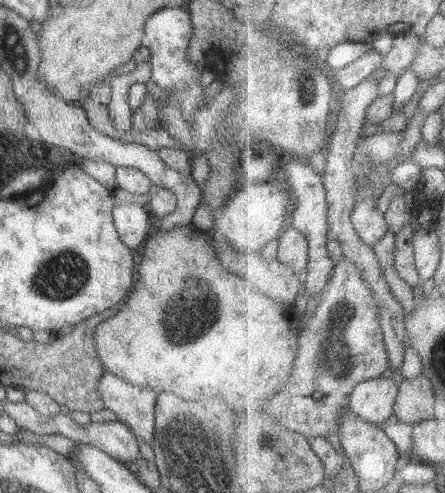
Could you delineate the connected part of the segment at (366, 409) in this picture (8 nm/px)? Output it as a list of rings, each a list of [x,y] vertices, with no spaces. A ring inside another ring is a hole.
[[[391,376],[360,383],[351,394],[351,410],[366,421],[378,425],[396,415],[401,386]]]

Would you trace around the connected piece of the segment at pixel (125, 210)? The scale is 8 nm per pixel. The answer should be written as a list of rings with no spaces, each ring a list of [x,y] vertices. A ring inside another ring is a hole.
[[[126,202],[112,210],[120,241],[129,249],[141,247],[151,234],[154,216],[140,202]]]

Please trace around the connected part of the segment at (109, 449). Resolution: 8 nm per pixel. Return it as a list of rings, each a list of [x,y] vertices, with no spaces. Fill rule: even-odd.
[[[122,422],[92,423],[84,427],[84,443],[94,446],[122,464],[141,457],[140,440]]]

